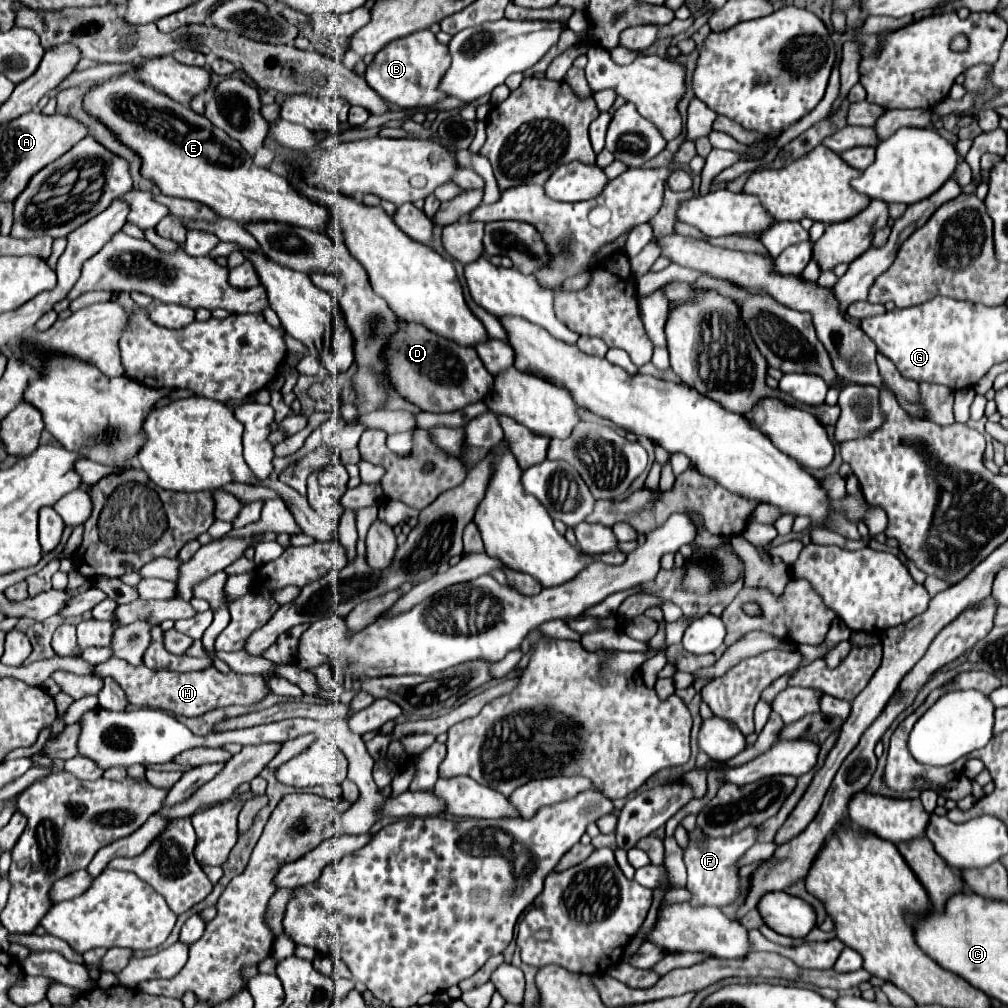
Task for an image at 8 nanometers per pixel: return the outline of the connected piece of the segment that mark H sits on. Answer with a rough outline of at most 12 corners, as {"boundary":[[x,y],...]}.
{"boundary":[[119,658],[93,666],[133,706],[199,716],[259,702],[263,674],[167,672]]}

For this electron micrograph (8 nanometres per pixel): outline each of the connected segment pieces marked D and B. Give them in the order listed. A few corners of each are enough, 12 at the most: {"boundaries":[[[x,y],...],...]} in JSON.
{"boundaries":[[[405,322],[389,340],[395,392],[425,412],[481,402],[475,348]],[[431,30],[393,40],[365,80],[393,106],[443,98],[451,56]]]}

